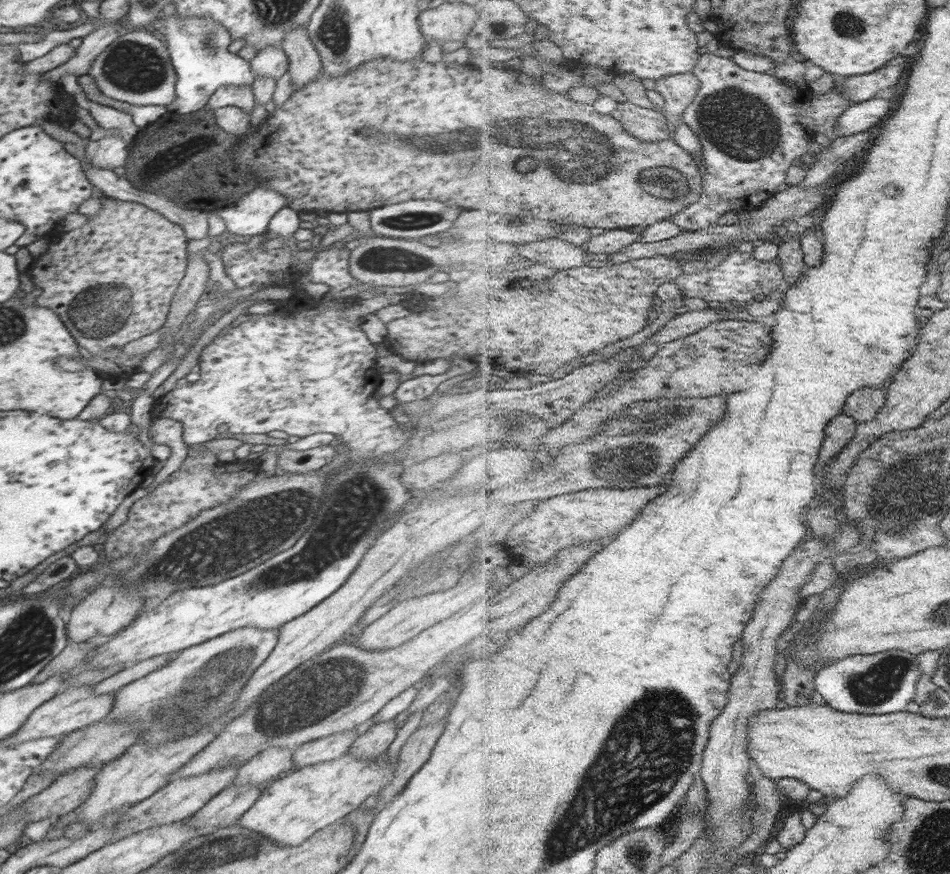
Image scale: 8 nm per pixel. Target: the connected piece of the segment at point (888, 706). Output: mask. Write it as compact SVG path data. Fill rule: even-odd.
M890 650L879 654L862 654L832 661L830 666L825 666L817 676L818 692L825 698L826 704L836 710L849 713L862 714L892 714L902 712L908 708L908 704L916 698L918 682L922 678L922 667L918 653L902 650Z

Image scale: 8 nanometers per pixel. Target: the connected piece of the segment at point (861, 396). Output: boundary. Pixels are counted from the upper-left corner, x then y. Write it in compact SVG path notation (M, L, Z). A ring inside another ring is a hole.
M889 385L883 387L866 387L856 391L848 399L845 412L855 416L859 424L861 422L873 421L878 413L886 406L889 397Z

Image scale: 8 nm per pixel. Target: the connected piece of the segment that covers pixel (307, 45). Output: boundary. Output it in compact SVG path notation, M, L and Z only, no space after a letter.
M301 24L286 34L282 41L282 52L288 58L288 74L294 92L308 84L310 80L314 80L322 69L320 52L316 51L308 37L307 24Z

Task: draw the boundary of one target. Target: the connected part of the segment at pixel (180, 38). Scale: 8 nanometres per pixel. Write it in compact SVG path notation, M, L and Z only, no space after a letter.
M174 14L159 18L154 24L155 32L162 36L172 67L176 71L176 100L167 107L167 111L188 114L205 108L210 96L221 86L251 86L255 80L250 62L231 54L228 47L232 37L228 29L207 16L179 16Z

